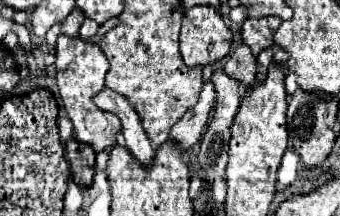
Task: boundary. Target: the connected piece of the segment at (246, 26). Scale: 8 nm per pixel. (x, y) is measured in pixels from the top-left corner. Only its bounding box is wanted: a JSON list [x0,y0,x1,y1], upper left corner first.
[243,17,281,57]

